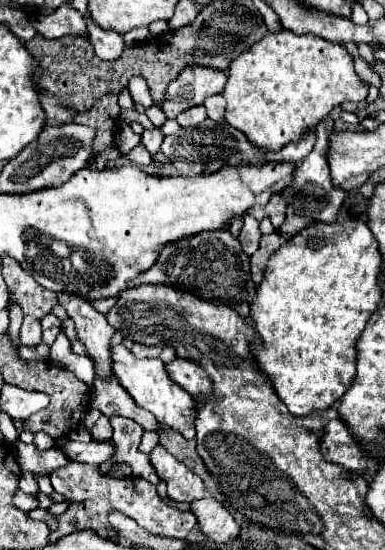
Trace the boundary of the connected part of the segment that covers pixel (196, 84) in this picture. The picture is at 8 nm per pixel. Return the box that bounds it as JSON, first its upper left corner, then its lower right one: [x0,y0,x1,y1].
[161,66,227,118]

